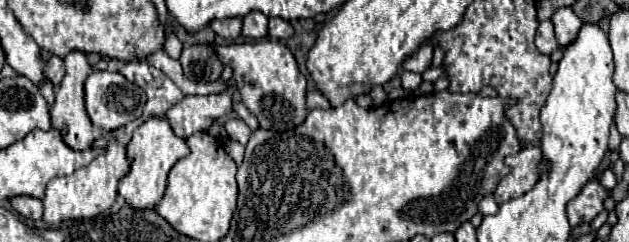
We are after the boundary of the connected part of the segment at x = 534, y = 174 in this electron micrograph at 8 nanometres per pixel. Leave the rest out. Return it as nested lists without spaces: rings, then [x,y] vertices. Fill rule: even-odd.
[[[525,147],[517,155],[505,157],[505,163],[511,167],[511,173],[501,179],[499,187],[493,193],[497,203],[525,195],[551,167],[539,147]]]

